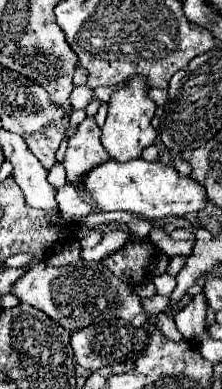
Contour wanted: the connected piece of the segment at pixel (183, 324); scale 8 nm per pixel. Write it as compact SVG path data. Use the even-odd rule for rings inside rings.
M200 293L196 295L184 309L180 309L174 315L174 323L176 329L186 337L186 339L194 339L200 333L206 331L206 297Z

